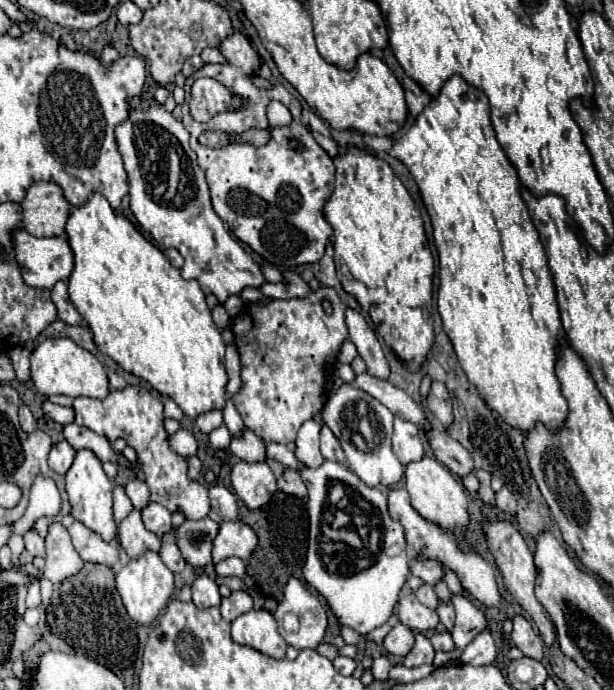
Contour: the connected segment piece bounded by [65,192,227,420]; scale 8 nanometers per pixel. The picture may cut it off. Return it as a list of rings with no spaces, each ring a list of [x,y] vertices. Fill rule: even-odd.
[[[99,192],[93,194],[85,206],[71,212],[65,230],[75,254],[75,268],[69,276],[69,296],[77,312],[87,320],[97,348],[113,358],[125,372],[135,374],[159,394],[167,394],[175,400],[191,420],[211,410],[223,410],[227,402],[227,372],[223,366],[225,342],[211,318],[201,286],[195,280],[183,280],[165,254],[123,214],[115,212]]]

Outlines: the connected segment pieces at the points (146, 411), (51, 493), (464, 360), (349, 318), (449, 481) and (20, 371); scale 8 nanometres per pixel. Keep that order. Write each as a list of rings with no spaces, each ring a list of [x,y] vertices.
[[[127,386],[125,390],[111,390],[103,400],[95,398],[75,398],[73,404],[75,422],[101,432],[109,440],[123,438],[129,446],[137,450],[137,462],[145,474],[145,482],[151,490],[149,502],[165,506],[169,512],[181,512],[189,520],[201,520],[209,512],[207,486],[201,482],[191,482],[187,478],[187,462],[183,456],[173,452],[167,444],[167,432],[163,428],[163,404],[159,398],[143,392],[139,386]]]
[[[37,476],[31,484],[27,512],[19,522],[13,524],[13,532],[25,534],[37,518],[41,518],[41,516],[53,518],[55,514],[59,514],[59,510],[61,510],[61,496],[59,496],[55,482],[47,476]]]
[[[453,76],[441,88],[441,94],[419,114],[417,122],[389,150],[413,174],[423,204],[433,222],[433,238],[439,252],[439,290],[437,306],[443,328],[455,348],[461,368],[469,382],[477,388],[485,404],[497,412],[509,426],[523,434],[537,422],[557,432],[567,420],[567,400],[555,376],[559,348],[567,344],[559,318],[555,284],[547,266],[545,248],[539,232],[531,226],[527,204],[521,196],[521,180],[517,168],[509,162],[497,142],[487,96],[469,86],[461,76]]]
[[[351,308],[345,310],[345,324],[349,328],[349,338],[353,340],[353,344],[359,350],[359,356],[367,364],[367,374],[387,380],[389,364],[385,360],[381,344],[379,344],[375,332],[371,330],[371,326],[365,322],[365,318],[359,312],[355,312]]]
[[[423,458],[419,462],[411,462],[405,468],[405,478],[407,478],[407,492],[411,496],[411,506],[429,522],[441,526],[443,530],[465,530],[469,526],[469,512],[467,512],[467,496],[463,490],[463,484],[457,482],[457,478],[441,466],[441,462]]]
[[[25,344],[9,350],[9,358],[13,362],[13,368],[15,368],[19,382],[29,382],[29,378],[31,378],[29,376],[29,354],[31,354],[31,350]]]

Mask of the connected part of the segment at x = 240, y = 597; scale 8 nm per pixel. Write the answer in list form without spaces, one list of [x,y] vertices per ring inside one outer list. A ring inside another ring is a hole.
[[[245,590],[231,592],[231,596],[223,598],[223,602],[221,602],[221,616],[227,622],[233,622],[237,616],[249,612],[251,608],[253,608],[253,600]]]

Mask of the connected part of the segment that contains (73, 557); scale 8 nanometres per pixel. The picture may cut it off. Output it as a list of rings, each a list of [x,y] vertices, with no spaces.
[[[53,522],[49,526],[45,546],[47,546],[47,558],[45,558],[45,568],[41,578],[51,580],[55,586],[59,586],[65,578],[77,574],[85,564],[83,558],[73,548],[67,528],[59,522]]]

